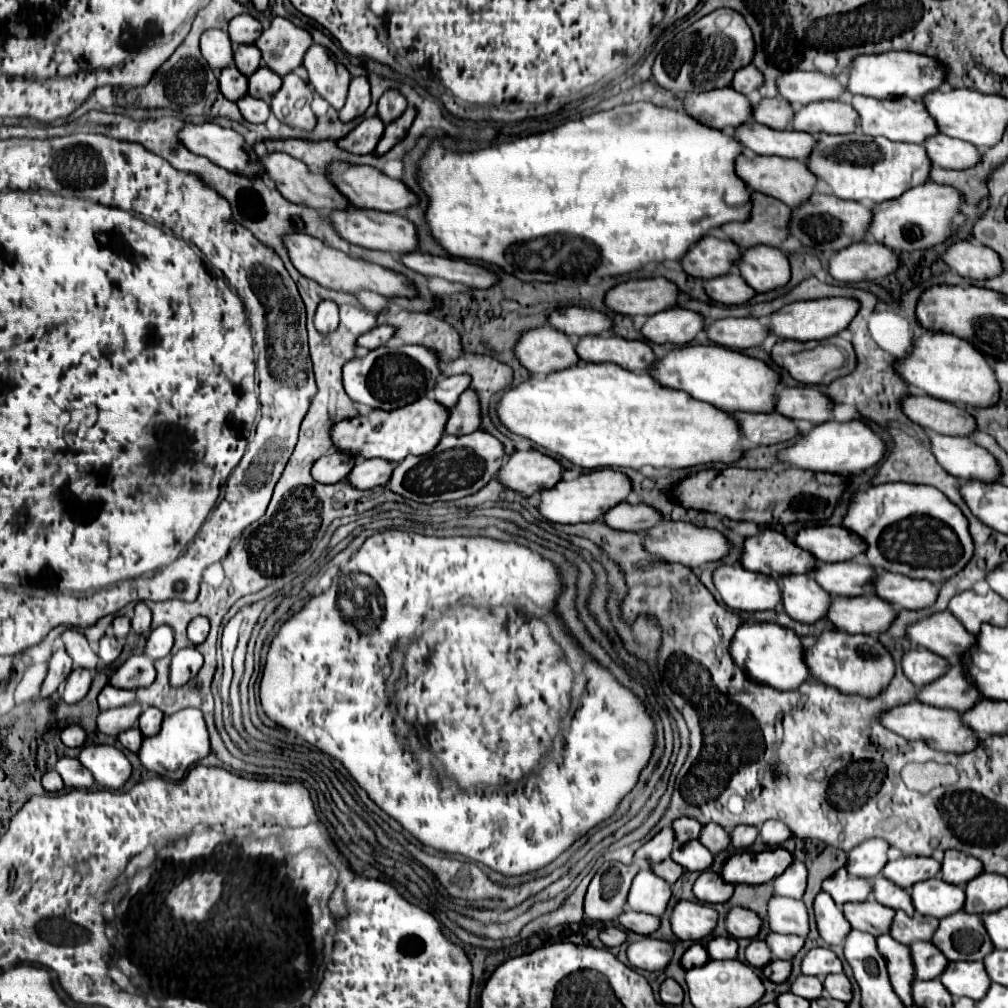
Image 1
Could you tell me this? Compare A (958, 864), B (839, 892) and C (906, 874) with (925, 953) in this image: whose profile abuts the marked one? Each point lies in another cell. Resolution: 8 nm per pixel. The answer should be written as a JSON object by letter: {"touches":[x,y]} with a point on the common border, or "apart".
{"A":"apart","B":"apart","C":"apart"}

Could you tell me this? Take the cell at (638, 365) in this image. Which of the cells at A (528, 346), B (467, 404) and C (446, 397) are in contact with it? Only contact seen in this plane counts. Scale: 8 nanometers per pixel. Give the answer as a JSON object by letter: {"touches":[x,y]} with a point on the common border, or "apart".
{"A":{"touches":[576,352]},"B":"apart","C":"apart"}

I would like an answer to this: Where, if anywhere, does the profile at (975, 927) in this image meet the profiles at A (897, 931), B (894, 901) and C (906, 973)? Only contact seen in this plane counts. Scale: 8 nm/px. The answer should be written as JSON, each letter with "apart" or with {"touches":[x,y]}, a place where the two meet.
{"A":{"touches":[935,930]},"B":"apart","C":"apart"}

